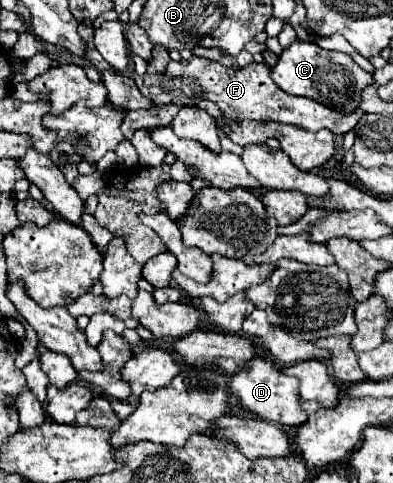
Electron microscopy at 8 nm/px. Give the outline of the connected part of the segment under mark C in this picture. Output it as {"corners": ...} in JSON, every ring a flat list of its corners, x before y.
{"corners":[[295,40,279,54,277,64,271,68,271,80,287,94,307,96,331,108,353,112,361,102,361,90,373,82,373,76,357,66,349,54,325,50,313,42]]}

